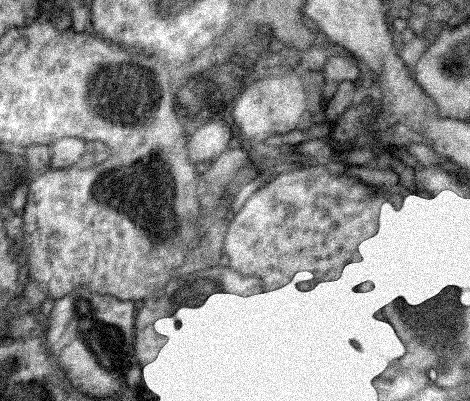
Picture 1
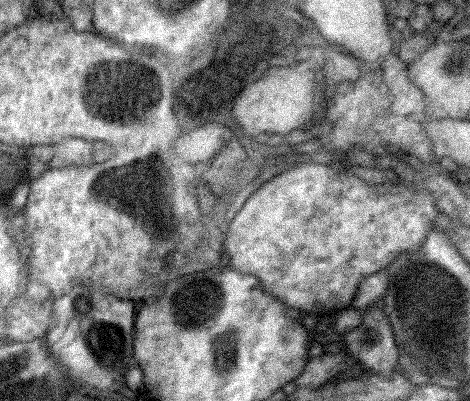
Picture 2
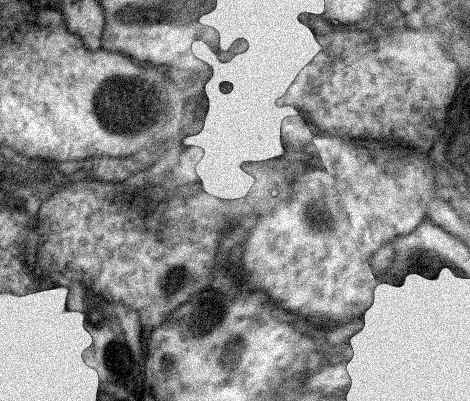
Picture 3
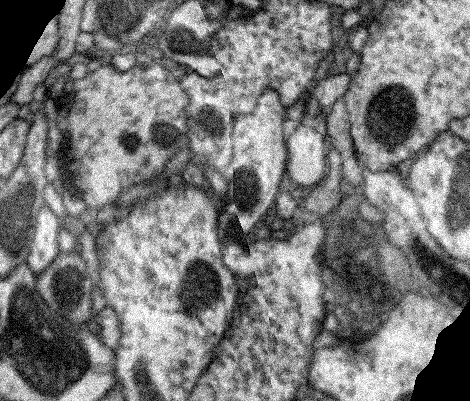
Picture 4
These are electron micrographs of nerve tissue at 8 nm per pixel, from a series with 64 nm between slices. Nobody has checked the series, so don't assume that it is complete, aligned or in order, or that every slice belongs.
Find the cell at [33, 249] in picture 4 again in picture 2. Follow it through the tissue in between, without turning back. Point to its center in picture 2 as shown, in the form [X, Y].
[329, 366]

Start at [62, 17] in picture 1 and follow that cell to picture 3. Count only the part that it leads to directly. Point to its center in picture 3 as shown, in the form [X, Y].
[42, 16]

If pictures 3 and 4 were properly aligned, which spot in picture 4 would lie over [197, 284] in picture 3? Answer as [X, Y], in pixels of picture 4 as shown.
[199, 139]

